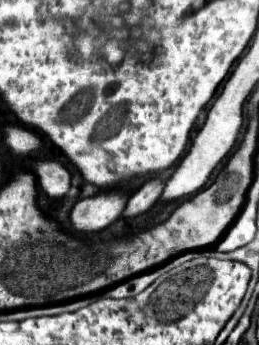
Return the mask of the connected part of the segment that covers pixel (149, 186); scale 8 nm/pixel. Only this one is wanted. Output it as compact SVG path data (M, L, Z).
M162 180L144 182L142 188L130 196L130 200L122 212L122 218L136 218L136 216L148 212L154 206L154 202L158 200L158 194L162 192L162 188L164 188Z

